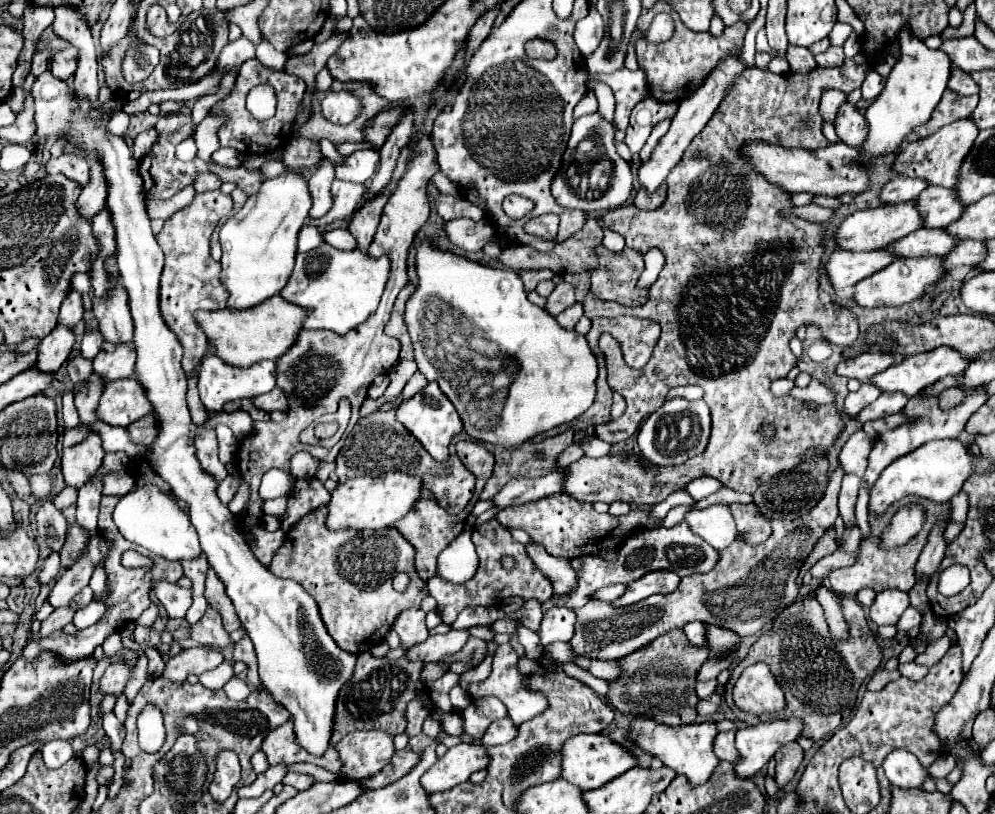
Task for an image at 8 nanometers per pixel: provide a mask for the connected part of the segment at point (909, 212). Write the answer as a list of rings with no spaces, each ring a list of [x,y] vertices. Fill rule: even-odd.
[[[910,202],[898,204],[898,206],[878,206],[872,210],[858,210],[842,220],[842,224],[834,232],[834,242],[838,248],[848,252],[870,252],[870,250],[882,250],[890,242],[896,242],[898,238],[904,238],[906,234],[922,228],[922,218]]]

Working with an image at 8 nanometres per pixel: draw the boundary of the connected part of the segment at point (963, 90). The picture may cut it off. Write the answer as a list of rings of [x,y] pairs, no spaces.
[[[952,68],[950,78],[948,78],[948,88],[956,94],[962,94],[962,96],[978,94],[978,84],[972,80],[972,76],[958,70],[958,68]]]

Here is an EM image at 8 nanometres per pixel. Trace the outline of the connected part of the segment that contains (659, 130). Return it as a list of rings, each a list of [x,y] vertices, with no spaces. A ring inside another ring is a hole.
[[[666,118],[666,120],[660,120],[660,122],[654,126],[654,130],[652,130],[650,138],[646,140],[646,144],[644,144],[644,147],[640,150],[640,158],[642,158],[642,160],[646,160],[646,158],[652,154],[654,146],[658,144],[658,140],[668,132],[668,122],[670,122],[670,120]]]

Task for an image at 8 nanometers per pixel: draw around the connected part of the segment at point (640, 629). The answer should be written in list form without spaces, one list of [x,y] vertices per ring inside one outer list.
[[[838,464],[830,476],[824,498],[806,516],[802,516],[802,524],[794,524],[794,520],[770,520],[772,536],[758,546],[744,542],[742,534],[738,534],[726,550],[718,552],[718,564],[708,574],[684,576],[672,594],[654,594],[622,610],[614,610],[610,602],[588,602],[582,610],[576,610],[578,624],[574,638],[570,640],[574,652],[590,654],[590,658],[618,660],[644,648],[668,630],[682,628],[688,622],[726,626],[740,636],[758,634],[798,598],[800,588],[796,578],[800,566],[838,518],[838,492],[842,486],[842,476],[844,470]]]

